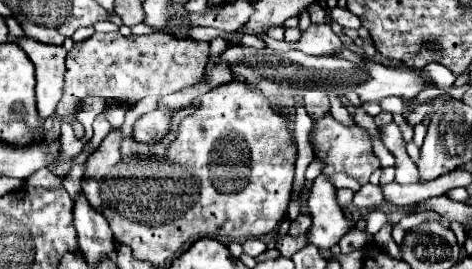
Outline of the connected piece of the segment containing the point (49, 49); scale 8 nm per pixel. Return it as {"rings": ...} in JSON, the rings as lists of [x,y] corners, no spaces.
{"rings":[[[20,37],[16,45],[24,49],[36,67],[36,103],[40,117],[46,119],[52,115],[56,103],[62,97],[66,49],[58,45],[42,45],[30,37]]]}

